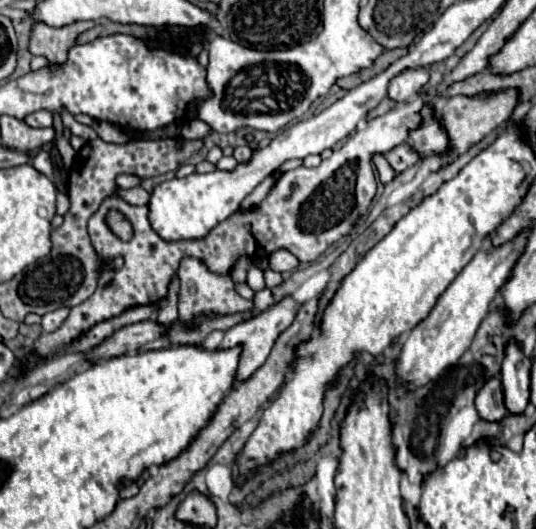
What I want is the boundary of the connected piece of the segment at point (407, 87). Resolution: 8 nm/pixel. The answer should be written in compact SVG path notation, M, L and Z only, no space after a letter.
M405 70L391 80L389 98L397 104L407 102L427 84L427 80L429 80L427 70Z

